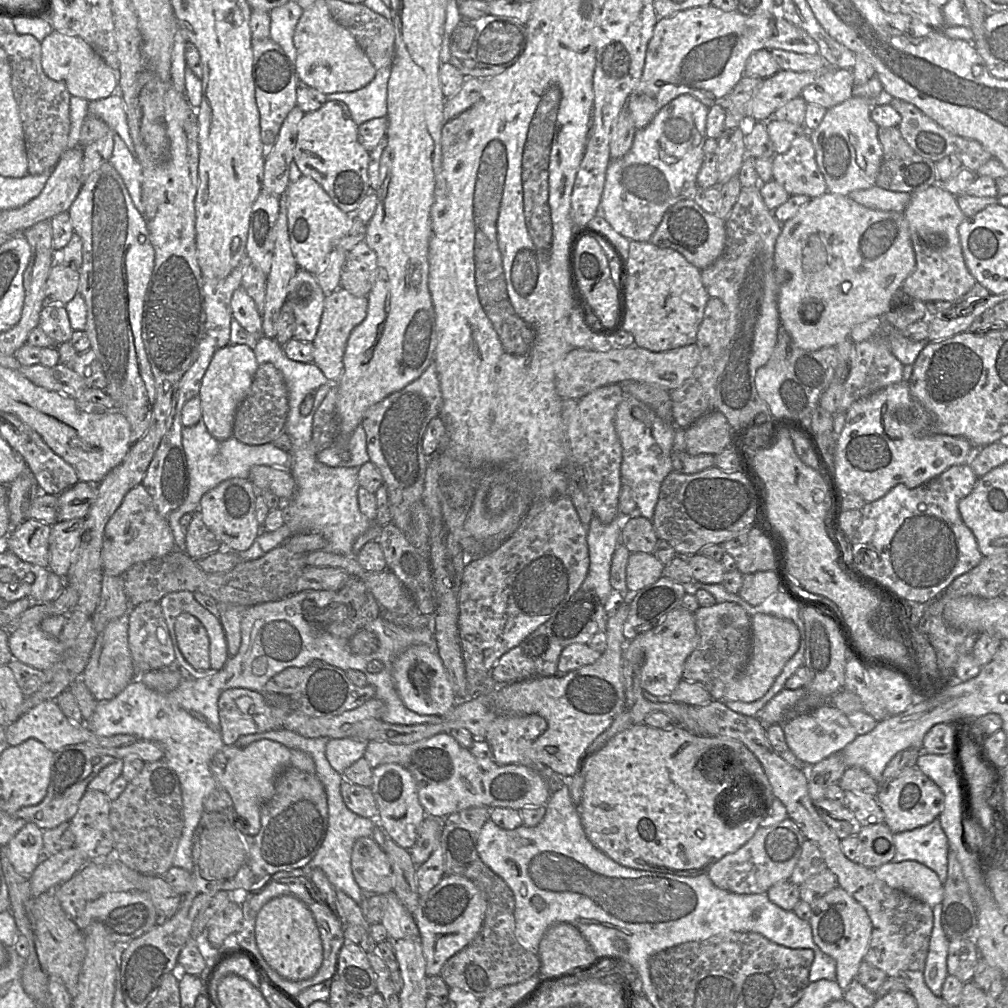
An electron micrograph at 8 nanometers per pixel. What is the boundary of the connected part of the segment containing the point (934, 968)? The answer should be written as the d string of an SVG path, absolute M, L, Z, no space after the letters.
M942 903L932 907L932 910L933 929L925 962L924 980L932 993L937 997L941 997L942 986L948 975L947 955L949 939L941 925Z

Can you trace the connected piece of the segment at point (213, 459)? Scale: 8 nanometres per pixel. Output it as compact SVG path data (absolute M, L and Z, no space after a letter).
M204 422L182 428L182 445L188 463L189 487L183 504L172 511L167 520L172 530L177 550L185 552L185 533L181 529L180 519L185 514L193 514L199 510L203 495L221 482L231 478L249 480L250 470L257 465L289 469L291 457L289 453L278 449L273 443L263 445L247 445L235 437L219 441L212 437Z

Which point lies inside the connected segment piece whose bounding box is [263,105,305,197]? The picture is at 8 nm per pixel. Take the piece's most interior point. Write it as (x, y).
(276, 180)

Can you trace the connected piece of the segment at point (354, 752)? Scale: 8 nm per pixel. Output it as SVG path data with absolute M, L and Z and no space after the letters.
M352 738L330 739L326 746L327 760L343 775L348 767L364 757L368 742Z

